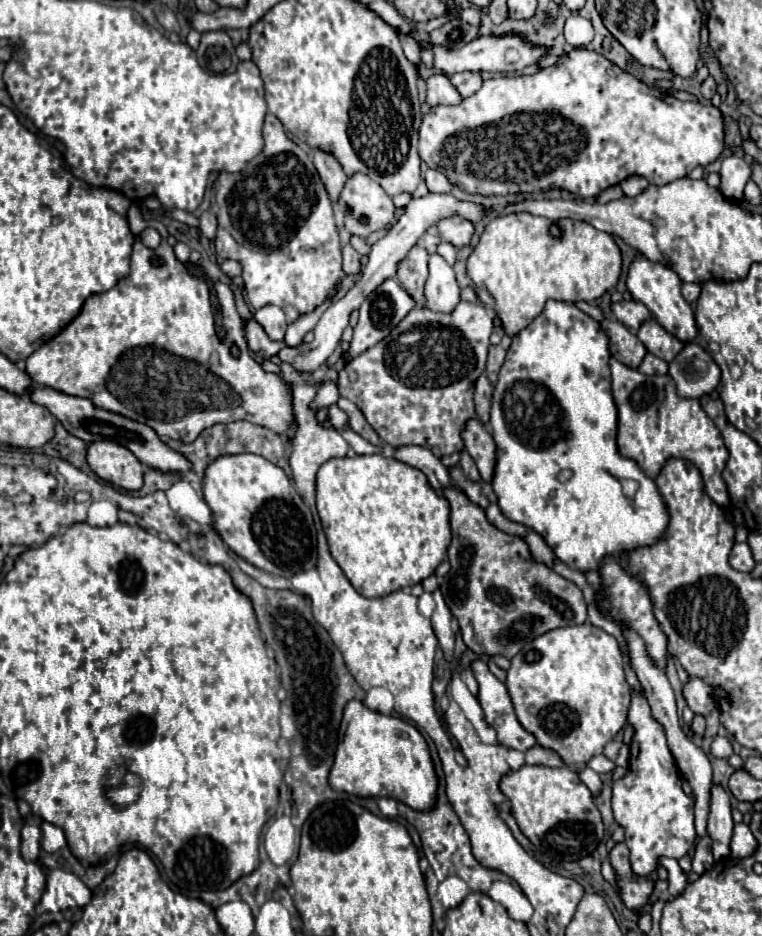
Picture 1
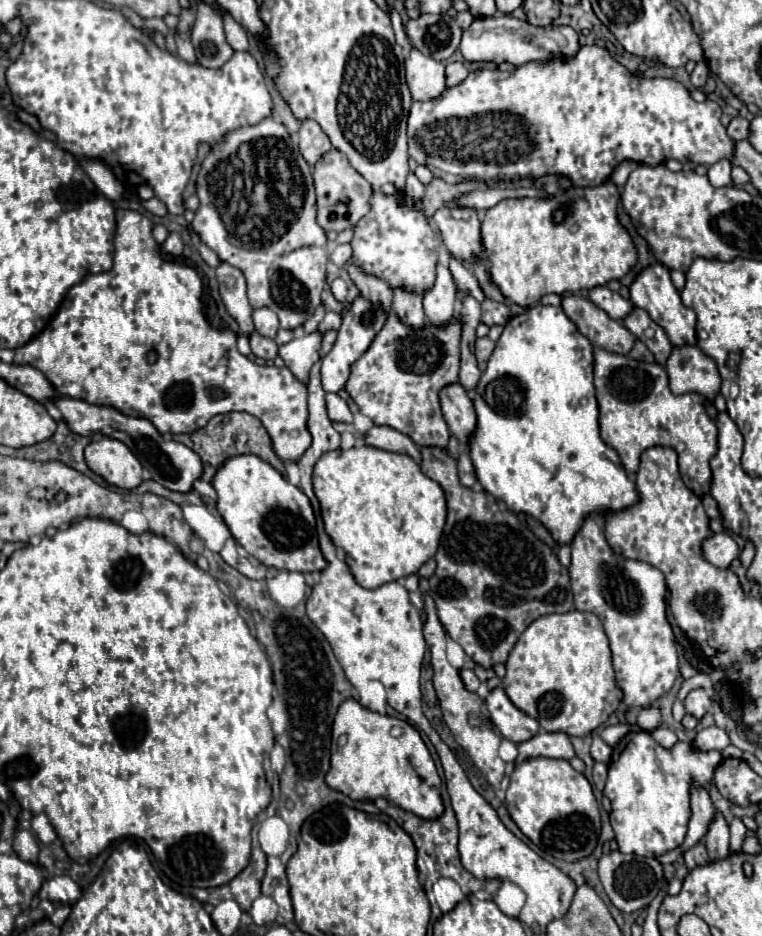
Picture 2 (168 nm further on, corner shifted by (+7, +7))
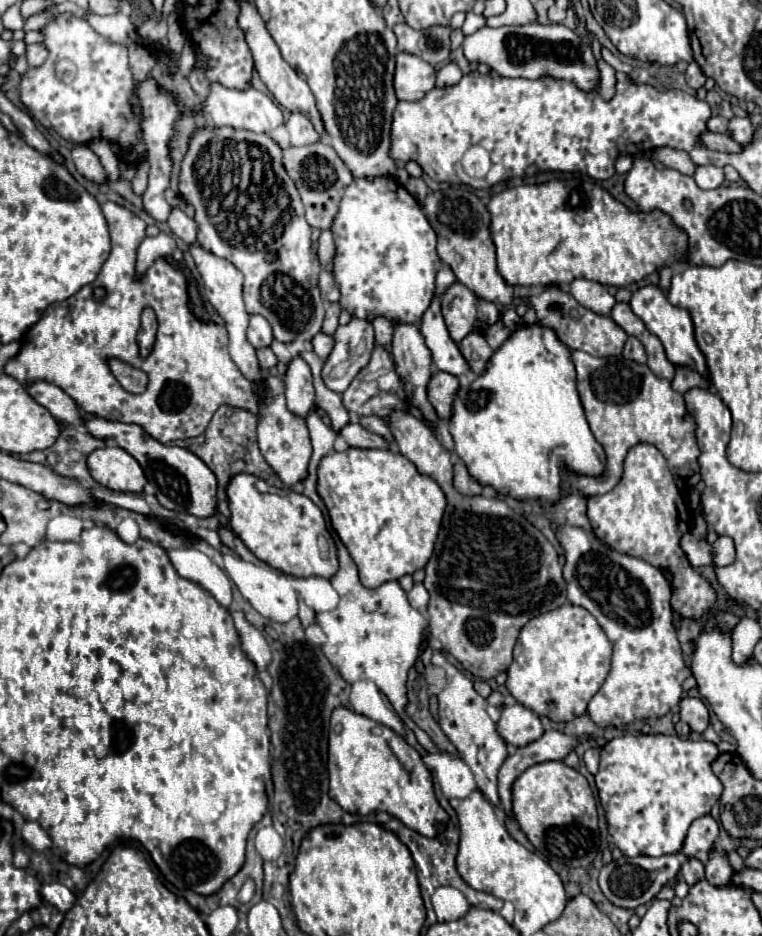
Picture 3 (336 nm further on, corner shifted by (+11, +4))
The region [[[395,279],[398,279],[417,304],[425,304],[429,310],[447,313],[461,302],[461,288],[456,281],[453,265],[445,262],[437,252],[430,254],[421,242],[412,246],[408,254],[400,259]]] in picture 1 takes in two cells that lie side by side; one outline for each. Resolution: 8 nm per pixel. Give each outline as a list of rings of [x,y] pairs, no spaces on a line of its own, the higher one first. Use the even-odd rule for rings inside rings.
[[[421,242],[412,246],[408,254],[400,259],[395,279],[416,300],[417,304],[424,304],[424,285],[429,273],[429,251]]]
[[[437,252],[429,255],[429,273],[424,285],[424,304],[429,310],[449,312],[461,302],[461,288],[456,281],[453,265]]]

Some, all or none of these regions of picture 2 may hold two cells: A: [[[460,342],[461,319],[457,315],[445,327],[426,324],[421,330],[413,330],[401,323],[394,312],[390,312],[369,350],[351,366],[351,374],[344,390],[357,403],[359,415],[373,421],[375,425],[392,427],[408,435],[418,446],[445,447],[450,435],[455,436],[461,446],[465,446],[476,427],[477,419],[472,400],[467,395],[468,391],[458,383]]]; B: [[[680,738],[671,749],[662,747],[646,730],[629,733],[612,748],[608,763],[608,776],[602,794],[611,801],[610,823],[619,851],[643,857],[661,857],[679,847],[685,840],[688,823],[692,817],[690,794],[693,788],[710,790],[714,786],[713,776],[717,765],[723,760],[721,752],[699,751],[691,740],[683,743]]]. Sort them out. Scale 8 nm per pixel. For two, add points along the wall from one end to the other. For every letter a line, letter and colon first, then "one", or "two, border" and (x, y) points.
A: two, border (457, 383), (451, 382), (446, 384), (438, 392), (442, 417), (451, 434)
B: one

